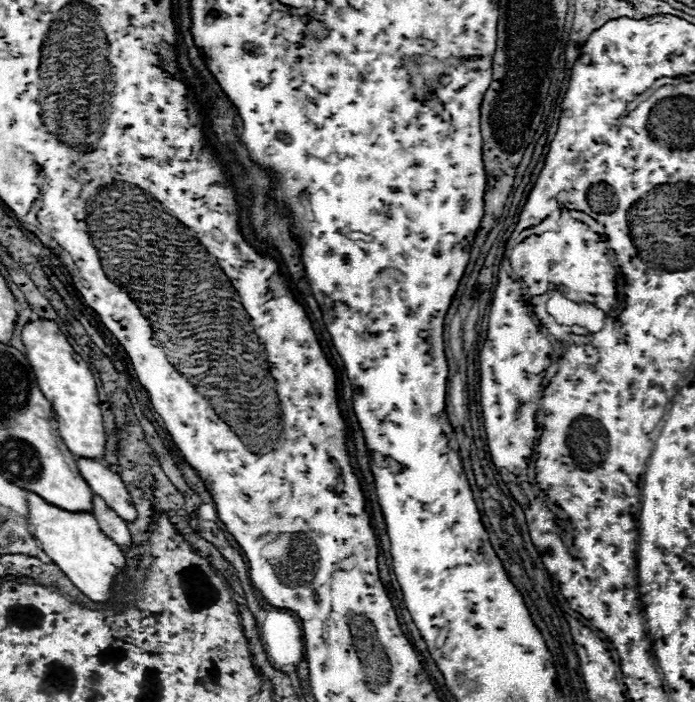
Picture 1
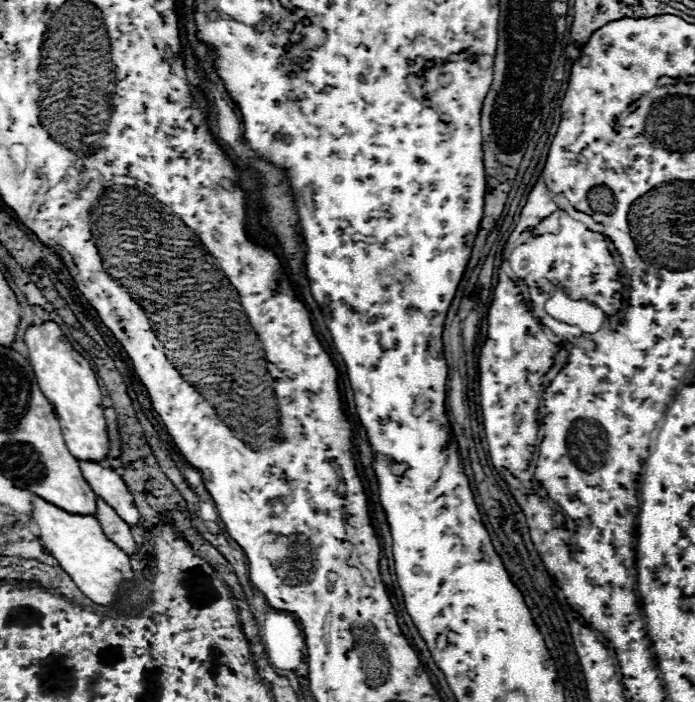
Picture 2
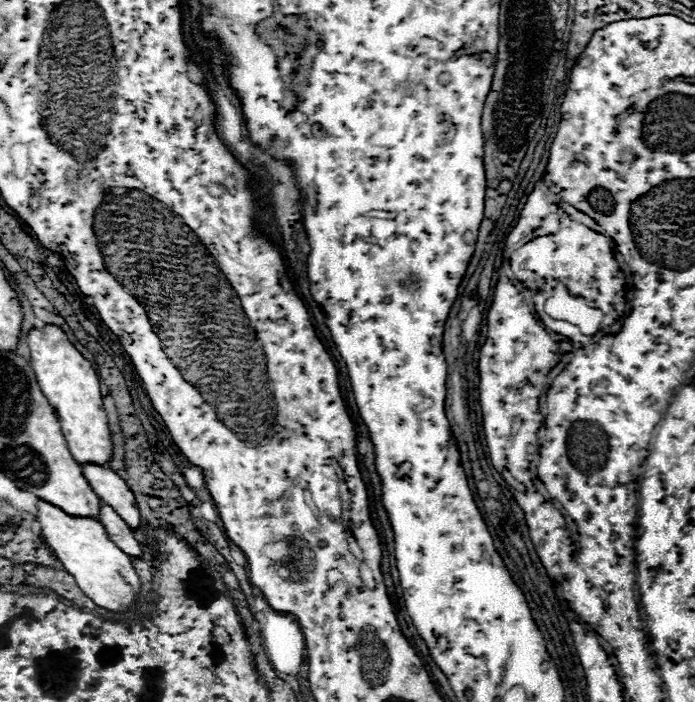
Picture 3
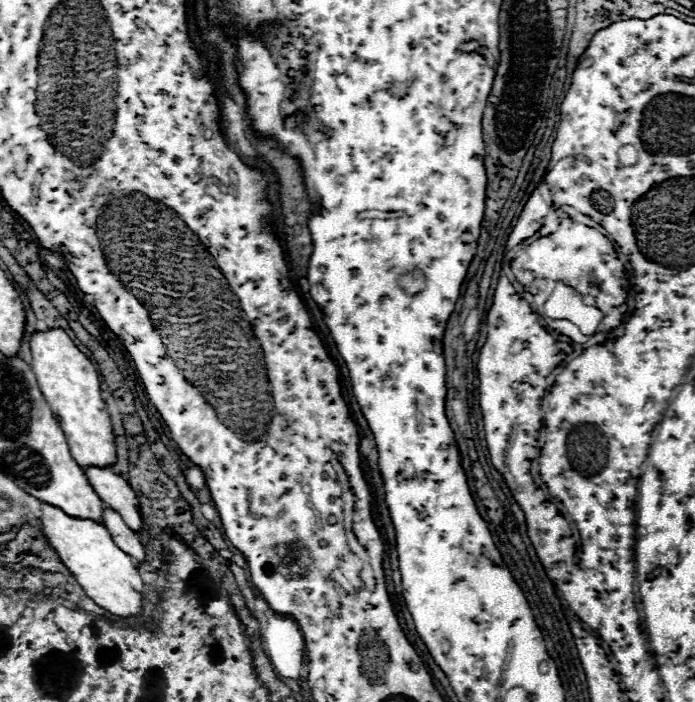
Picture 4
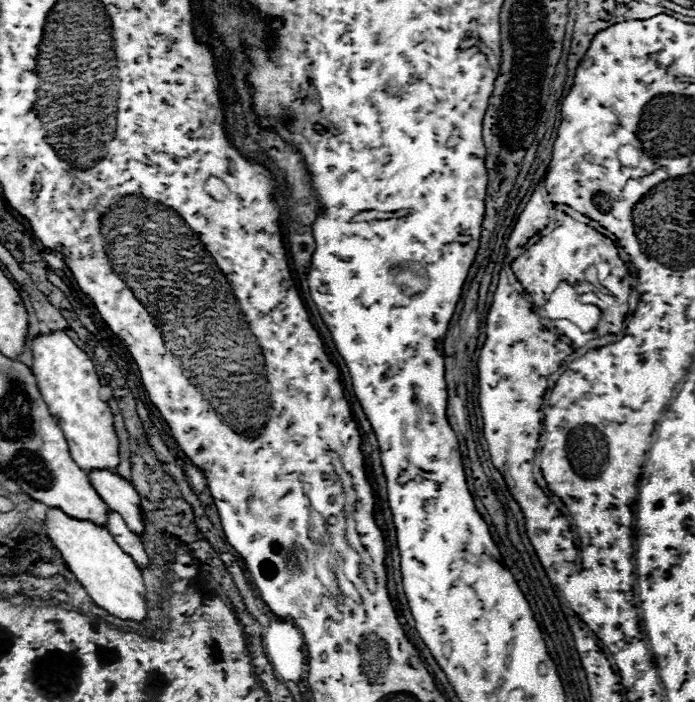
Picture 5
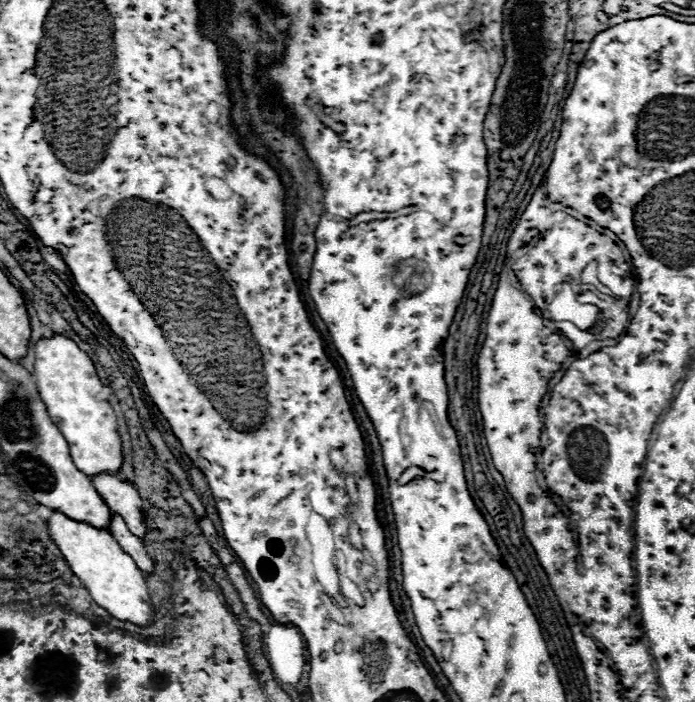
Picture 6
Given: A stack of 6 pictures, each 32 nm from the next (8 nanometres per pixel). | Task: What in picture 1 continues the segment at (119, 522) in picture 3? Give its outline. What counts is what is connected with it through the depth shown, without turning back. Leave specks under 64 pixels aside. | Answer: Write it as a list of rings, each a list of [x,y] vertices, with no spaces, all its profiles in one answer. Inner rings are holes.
[[[94,496],[94,510],[92,510],[96,522],[100,524],[102,532],[114,540],[120,548],[132,548],[132,536],[130,536],[130,530],[126,526],[126,522],[100,498],[100,496]]]

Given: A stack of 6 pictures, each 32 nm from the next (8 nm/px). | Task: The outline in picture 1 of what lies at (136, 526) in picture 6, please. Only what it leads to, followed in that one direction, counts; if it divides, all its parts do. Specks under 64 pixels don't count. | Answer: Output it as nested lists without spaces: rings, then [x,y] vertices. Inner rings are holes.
[[[78,458],[78,470],[82,478],[88,482],[94,494],[98,494],[122,520],[134,522],[138,512],[132,504],[132,498],[122,482],[122,478],[112,472],[110,468],[104,468],[98,460],[88,460],[88,458]]]

